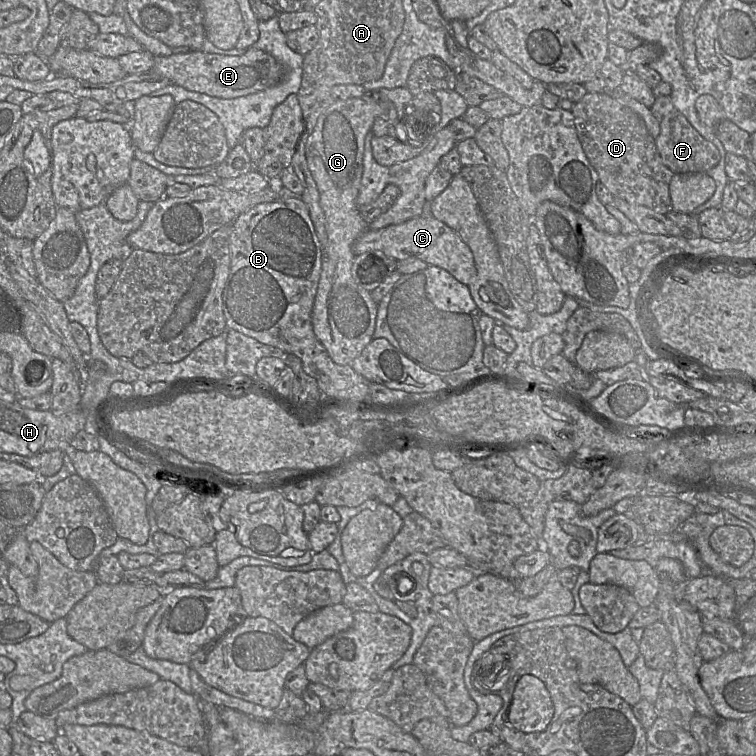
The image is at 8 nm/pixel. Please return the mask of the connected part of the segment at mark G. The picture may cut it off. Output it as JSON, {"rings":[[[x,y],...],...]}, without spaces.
{"rings":[[[367,94],[359,98],[335,100],[319,116],[306,142],[308,168],[319,191],[327,228],[327,243],[322,250],[322,269],[312,310],[312,326],[330,358],[339,365],[351,365],[374,339],[378,305],[373,301],[371,292],[358,285],[351,270],[355,259],[352,245],[369,228],[357,205],[365,137],[372,130],[375,119],[383,113],[381,105]]]}

